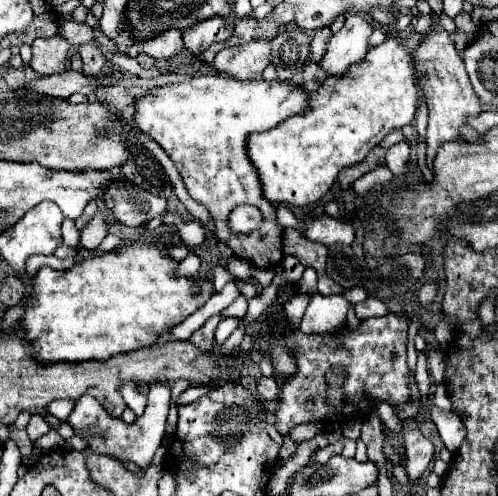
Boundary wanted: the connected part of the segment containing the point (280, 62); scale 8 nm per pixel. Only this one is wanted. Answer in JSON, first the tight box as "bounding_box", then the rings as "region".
{"bounding_box":[271,28,311,80],"region":[[[287,28],[283,34],[277,34],[271,40],[271,62],[277,68],[279,80],[293,80],[309,56],[311,36],[303,28]]]}

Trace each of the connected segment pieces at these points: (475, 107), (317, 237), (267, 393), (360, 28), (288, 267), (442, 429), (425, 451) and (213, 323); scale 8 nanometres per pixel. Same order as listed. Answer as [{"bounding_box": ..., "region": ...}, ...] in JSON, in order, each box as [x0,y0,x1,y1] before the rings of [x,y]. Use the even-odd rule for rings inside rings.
[{"bounding_box":[415,30,481,168],"region":[[[445,30],[429,32],[419,50],[415,50],[415,62],[419,66],[419,86],[425,94],[429,108],[429,128],[427,128],[427,166],[433,168],[435,150],[445,142],[455,142],[461,136],[461,128],[467,124],[469,116],[481,114],[481,102],[473,92],[469,76],[465,72],[463,58],[453,46],[451,36]]]},{"bounding_box":[305,216,355,246],"region":[[[311,216],[305,218],[307,222],[307,238],[313,242],[321,242],[325,246],[331,244],[347,244],[351,246],[355,242],[355,232],[349,220],[323,216],[323,220],[313,220]]]},{"bounding_box":[257,376,281,400],"region":[[[261,376],[259,380],[257,380],[257,392],[259,392],[259,396],[263,398],[263,400],[277,400],[279,398],[279,392],[281,392],[281,388],[277,386],[277,382],[275,382],[275,378],[265,378],[265,376]]]},{"bounding_box":[319,14,373,76],"region":[[[349,14],[343,28],[333,34],[323,60],[319,62],[327,74],[341,76],[347,66],[361,62],[369,50],[369,38],[373,34],[373,24],[359,14]]]},{"bounding_box":[272,255,304,286],"region":[[[291,255],[284,256],[284,271],[282,274],[276,274],[272,280],[272,284],[283,286],[288,283],[295,284],[302,277],[304,267],[299,260]]]},{"bounding_box":[429,404,465,452],"region":[[[433,404],[429,406],[429,416],[431,416],[431,422],[437,426],[437,432],[439,432],[441,440],[443,440],[443,444],[451,452],[455,452],[461,446],[463,438],[465,438],[463,420],[457,414],[445,412],[445,410],[441,410],[441,408],[433,406]]]},{"bounding_box":[405,420,435,480],"region":[[[405,420],[405,454],[407,454],[407,474],[411,480],[419,480],[427,470],[431,458],[435,456],[435,448],[429,438],[421,434],[413,420]]]},{"bounding_box":[191,314,221,348],"region":[[[221,314],[211,316],[199,330],[195,330],[191,334],[191,342],[197,342],[197,346],[201,346],[201,348],[209,348],[213,344],[213,336],[215,336],[215,328],[217,328],[219,320],[221,320]]]}]

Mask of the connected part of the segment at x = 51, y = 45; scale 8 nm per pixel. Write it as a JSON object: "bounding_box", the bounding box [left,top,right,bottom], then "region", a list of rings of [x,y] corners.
{"bounding_box":[31,36,71,76],"region":[[[53,36],[49,40],[37,38],[31,48],[33,48],[31,68],[43,76],[63,72],[71,56],[71,46],[61,36]]]}

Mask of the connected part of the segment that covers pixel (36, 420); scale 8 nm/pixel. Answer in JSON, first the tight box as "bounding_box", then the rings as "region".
{"bounding_box":[27,414,51,440],"region":[[[39,414],[31,416],[31,420],[29,420],[29,424],[27,424],[27,434],[29,434],[31,440],[37,440],[39,436],[47,434],[49,430],[51,430],[51,426],[47,424],[47,420],[45,420],[43,416],[39,416]]]}

